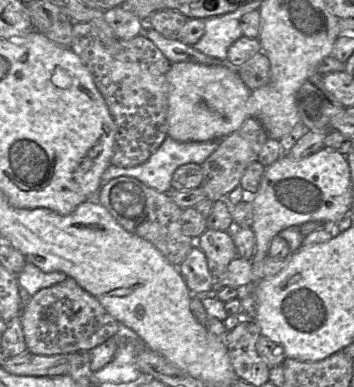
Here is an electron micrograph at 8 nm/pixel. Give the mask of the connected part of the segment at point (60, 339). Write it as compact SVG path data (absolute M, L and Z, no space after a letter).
M71 277L35 293L23 306L20 320L27 351L42 356L88 353L113 337L119 327L100 302Z

